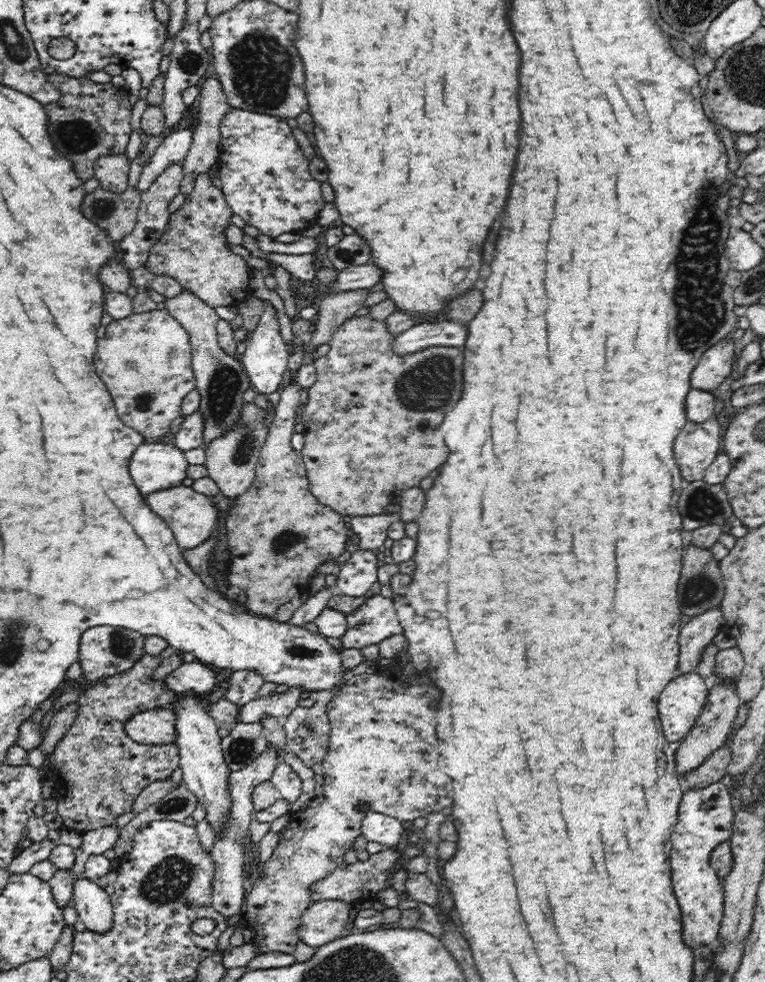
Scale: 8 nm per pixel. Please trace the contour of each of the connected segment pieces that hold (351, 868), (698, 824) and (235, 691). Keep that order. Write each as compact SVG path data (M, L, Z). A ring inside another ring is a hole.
M384 848L380 852L370 855L365 862L357 861L355 864L343 862L334 869L334 872L330 872L326 878L314 882L310 888L311 898L314 901L325 899L343 900L359 905L360 902L376 896L386 886L388 872L394 870L394 864L396 864L396 860L400 858L400 855L395 848Z
M714 782L705 788L690 788L683 792L678 806L678 820L671 834L670 864L672 882L684 922L684 942L691 948L705 944L711 949L718 946L718 930L724 910L722 880L711 867L713 850L731 836L735 810L731 793L722 782Z
M246 670L228 674L226 682L228 687L224 699L239 707L257 699L257 692L265 683L258 674Z

